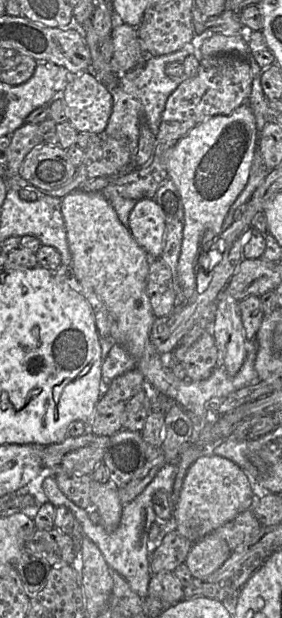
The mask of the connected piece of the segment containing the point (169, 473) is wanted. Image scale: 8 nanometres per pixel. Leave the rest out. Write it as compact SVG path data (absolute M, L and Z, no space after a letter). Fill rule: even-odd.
M166 463L146 488L129 504L123 506L120 524L113 532L107 532L100 524L93 524L89 518L88 510L78 507L59 489L55 476L43 475L42 486L45 500L53 504L54 507L65 506L69 508L80 523L85 536L99 548L108 566L118 572L136 594L145 598L148 596L148 584L152 576L149 562L148 533L151 525L156 521L156 514L152 507L152 496L160 490L170 494L173 490L176 473L176 463Z

